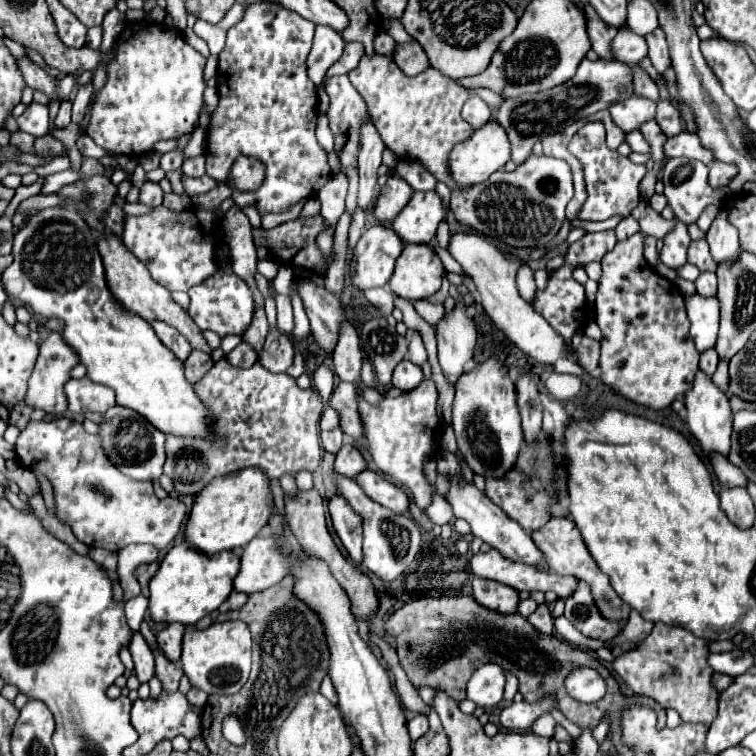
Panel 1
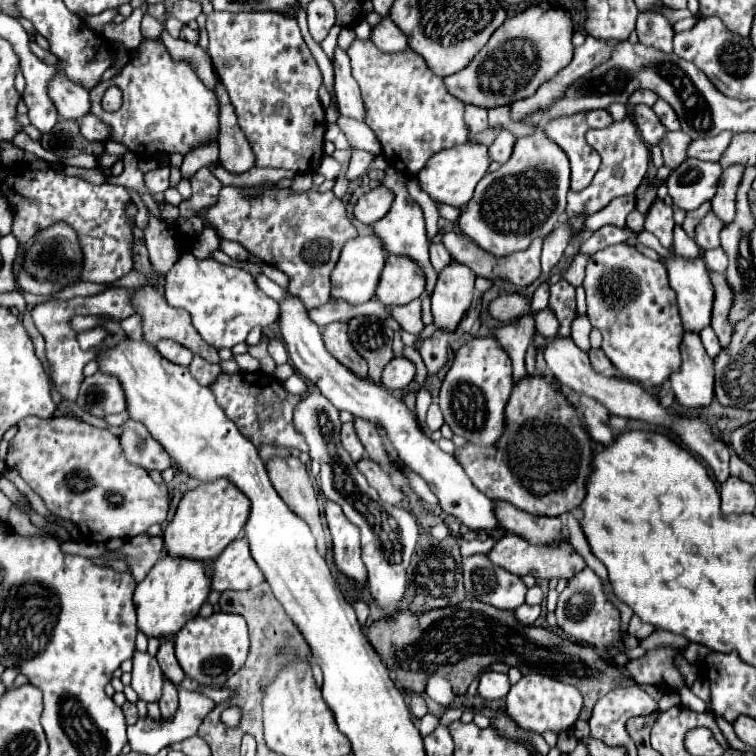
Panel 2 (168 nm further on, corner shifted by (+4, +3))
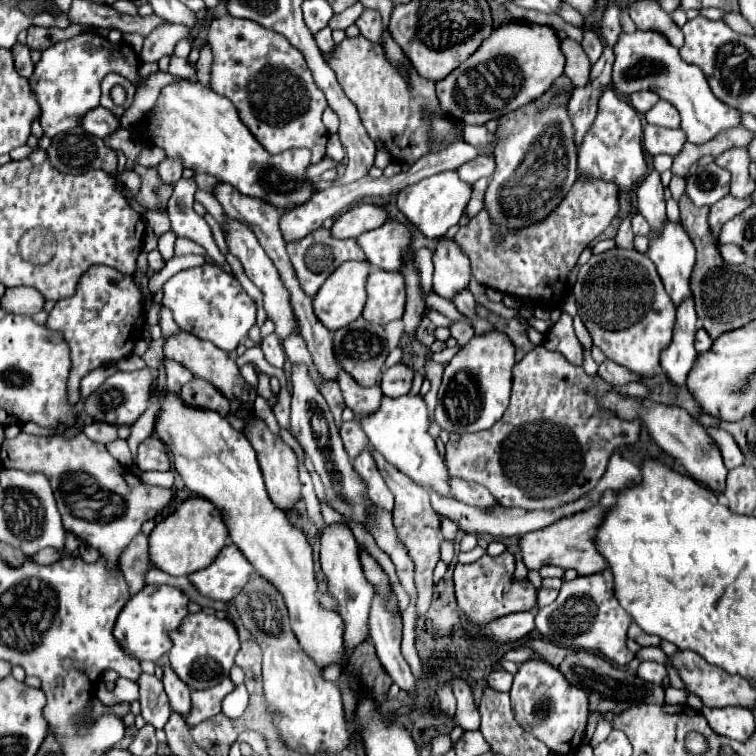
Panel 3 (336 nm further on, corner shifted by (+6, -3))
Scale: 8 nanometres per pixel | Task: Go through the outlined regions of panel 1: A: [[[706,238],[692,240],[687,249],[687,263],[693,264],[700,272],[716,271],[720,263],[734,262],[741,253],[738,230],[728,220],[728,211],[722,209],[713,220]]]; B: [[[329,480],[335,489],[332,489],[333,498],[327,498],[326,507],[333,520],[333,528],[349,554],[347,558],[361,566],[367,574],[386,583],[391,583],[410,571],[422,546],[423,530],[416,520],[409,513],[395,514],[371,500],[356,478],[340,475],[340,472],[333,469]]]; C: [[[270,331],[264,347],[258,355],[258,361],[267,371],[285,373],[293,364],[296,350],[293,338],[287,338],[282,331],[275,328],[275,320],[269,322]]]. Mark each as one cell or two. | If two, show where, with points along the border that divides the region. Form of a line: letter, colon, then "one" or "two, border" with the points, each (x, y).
A: two, border (706, 238), (710, 254), (717, 265)
B: two, border (333, 492), (335, 491), (340, 495), (361, 519), (361, 551), (363, 555), (361, 565)
C: one

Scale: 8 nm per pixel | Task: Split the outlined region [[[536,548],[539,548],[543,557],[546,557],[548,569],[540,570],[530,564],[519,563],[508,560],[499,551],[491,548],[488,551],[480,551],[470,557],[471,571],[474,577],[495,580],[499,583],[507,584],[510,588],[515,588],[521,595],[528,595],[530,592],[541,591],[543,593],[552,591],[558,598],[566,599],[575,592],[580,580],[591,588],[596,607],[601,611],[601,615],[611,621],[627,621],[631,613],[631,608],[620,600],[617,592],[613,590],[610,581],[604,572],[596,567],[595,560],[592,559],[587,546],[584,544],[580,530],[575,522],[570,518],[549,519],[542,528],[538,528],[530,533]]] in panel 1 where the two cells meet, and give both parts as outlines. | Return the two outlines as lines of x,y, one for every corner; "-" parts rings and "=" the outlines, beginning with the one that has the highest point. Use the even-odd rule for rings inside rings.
551,517
542,528
532,531
530,535
536,548
539,548
543,557
546,557
549,571
560,575
576,576
579,581
584,580
584,583
591,588
596,607
599,608
604,618
611,621
627,621
632,609
620,600
608,577
600,571
599,567
596,567
595,560
592,559
583,537
580,536
580,530
577,529
572,519
=
493,548
472,555
472,557
470,557
470,566
474,577
495,580
499,583
507,584
508,587
515,588
515,591
519,591
521,595
528,595
530,592
536,591
543,593
552,591
558,598
566,599
571,593
575,592
578,582
580,582
576,579
576,576
552,573
549,569
542,571
540,568
530,564
508,560

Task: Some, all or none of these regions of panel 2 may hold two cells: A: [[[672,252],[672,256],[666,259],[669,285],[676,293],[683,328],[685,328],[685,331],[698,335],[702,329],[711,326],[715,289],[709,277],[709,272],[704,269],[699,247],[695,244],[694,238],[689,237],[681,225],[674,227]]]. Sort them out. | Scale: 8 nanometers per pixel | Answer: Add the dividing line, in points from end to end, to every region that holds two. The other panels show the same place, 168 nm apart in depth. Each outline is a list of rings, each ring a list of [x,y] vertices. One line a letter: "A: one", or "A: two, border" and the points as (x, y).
A: two, border (673, 253), (688, 260), (700, 257)

